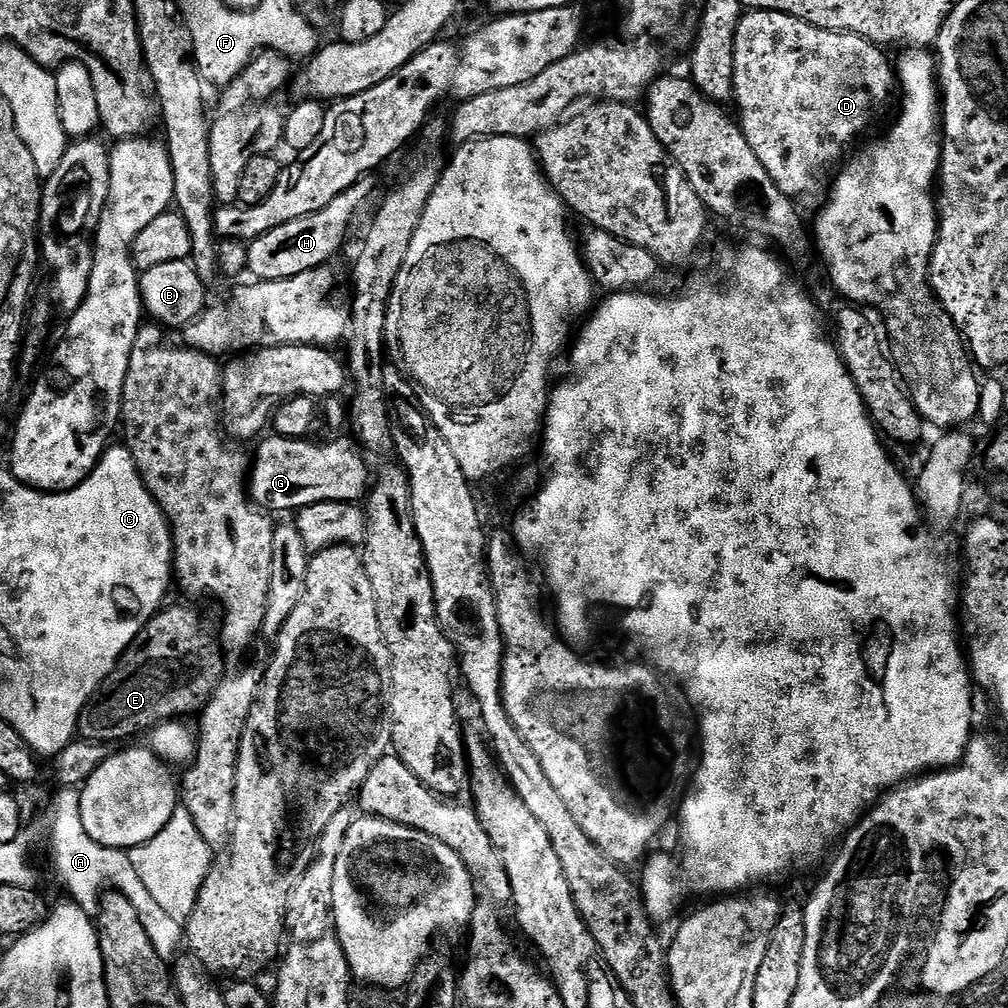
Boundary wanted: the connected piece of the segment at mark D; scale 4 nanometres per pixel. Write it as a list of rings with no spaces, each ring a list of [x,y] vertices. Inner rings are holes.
[[[748,10],[740,17],[740,25],[736,31],[736,45],[734,46],[734,82],[732,90],[734,93],[734,104],[740,107],[740,116],[738,123],[740,129],[744,131],[746,142],[754,154],[758,154],[758,162],[766,166],[766,174],[786,194],[793,202],[800,200],[816,200],[825,195],[826,180],[824,184],[824,175],[828,171],[833,171],[832,164],[839,165],[845,159],[846,152],[840,148],[848,148],[868,127],[872,124],[872,119],[887,106],[892,100],[892,91],[895,93],[898,88],[896,79],[896,70],[893,61],[888,61],[888,56],[883,47],[879,44],[871,44],[866,38],[862,38],[853,32],[835,32],[814,26],[802,18],[794,18],[790,14],[781,12],[761,12],[759,10]]]

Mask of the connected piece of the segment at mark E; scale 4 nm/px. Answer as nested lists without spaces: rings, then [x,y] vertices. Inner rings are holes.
[[[167,608],[157,611],[145,624],[130,647],[120,655],[111,672],[105,676],[95,694],[88,699],[78,725],[79,735],[83,739],[97,742],[124,740],[135,732],[145,733],[156,725],[163,724],[165,720],[188,718],[184,716],[191,712],[192,715],[199,713],[208,697],[220,685],[222,671],[220,672],[220,656],[216,653],[217,641],[208,637],[203,618],[192,608]]]

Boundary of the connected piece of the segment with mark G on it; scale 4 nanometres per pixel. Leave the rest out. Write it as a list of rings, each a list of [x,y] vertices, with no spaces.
[[[275,434],[269,436],[269,440],[261,439],[255,445],[257,446],[256,460],[254,456],[254,463],[251,465],[250,475],[246,480],[246,491],[252,503],[265,513],[295,514],[300,509],[309,508],[315,504],[356,504],[367,497],[370,491],[368,464],[364,461],[365,453],[355,443],[352,445],[348,440],[332,440],[329,444],[320,445],[311,444],[311,439],[308,438],[295,440],[289,436]]]

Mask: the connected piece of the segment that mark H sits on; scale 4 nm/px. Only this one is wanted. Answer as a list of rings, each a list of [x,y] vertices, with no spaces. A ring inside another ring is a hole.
[[[368,178],[360,179],[354,186],[338,194],[334,202],[322,206],[322,210],[306,214],[302,218],[294,218],[294,222],[286,222],[251,241],[248,244],[247,271],[252,271],[256,280],[281,280],[306,274],[306,270],[325,267],[329,263],[328,259],[343,246],[352,219],[367,202],[368,195],[372,192],[370,181]]]

